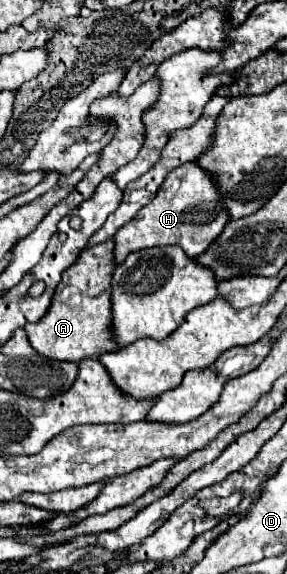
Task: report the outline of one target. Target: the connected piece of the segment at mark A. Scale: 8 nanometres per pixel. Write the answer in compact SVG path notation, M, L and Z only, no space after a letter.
M109 239L85 249L77 263L63 273L45 317L25 327L35 351L49 359L79 363L85 357L99 357L119 349L119 343L115 343L111 335L111 277L115 271L113 247L115 241Z

